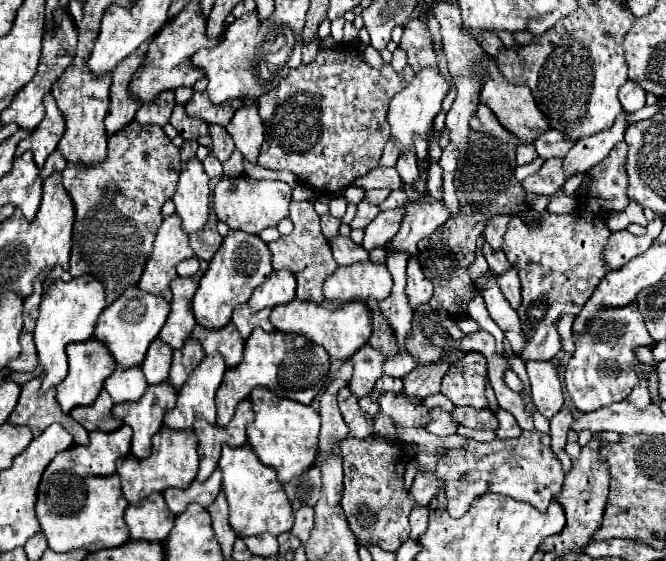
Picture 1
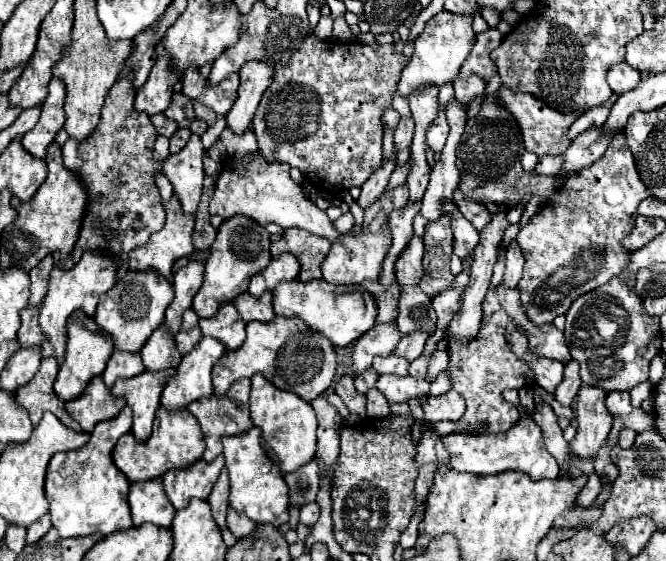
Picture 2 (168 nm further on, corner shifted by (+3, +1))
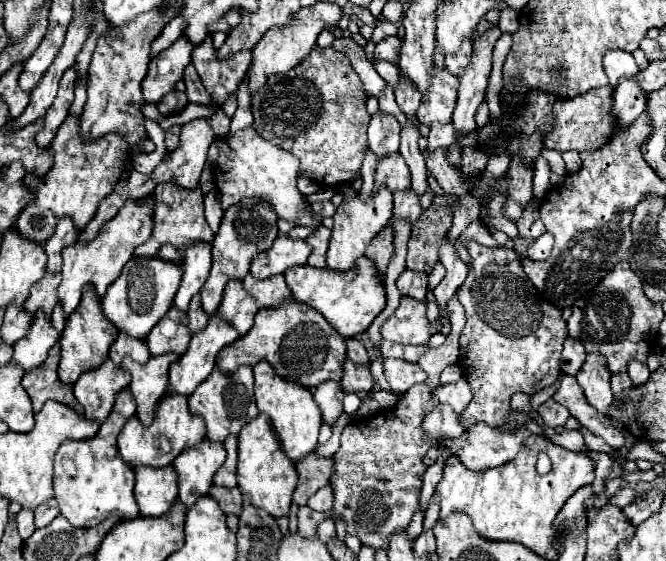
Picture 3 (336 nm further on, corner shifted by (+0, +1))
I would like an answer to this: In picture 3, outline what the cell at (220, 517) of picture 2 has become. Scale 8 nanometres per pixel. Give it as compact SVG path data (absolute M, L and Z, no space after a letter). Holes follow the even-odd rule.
M227 436L227 440L223 442L225 450L227 450L227 460L225 464L215 472L213 482L217 486L225 486L225 488L235 488L237 486L237 436Z

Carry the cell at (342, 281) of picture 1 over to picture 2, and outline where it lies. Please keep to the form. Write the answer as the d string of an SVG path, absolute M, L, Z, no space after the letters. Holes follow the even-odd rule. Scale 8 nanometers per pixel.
M372 224L368 232L348 232L340 244L332 244L328 258L322 264L322 276L326 282L336 286L352 286L362 284L364 280L378 280L382 272L382 262L388 250L388 232L384 232L384 224Z

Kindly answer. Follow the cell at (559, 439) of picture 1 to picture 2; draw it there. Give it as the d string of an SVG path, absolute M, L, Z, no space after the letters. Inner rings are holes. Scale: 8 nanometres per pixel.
M570 360L564 368L564 380L558 384L556 392L554 392L554 398L562 404L562 406L570 406L572 400L576 398L580 390L580 376L576 372L576 362Z

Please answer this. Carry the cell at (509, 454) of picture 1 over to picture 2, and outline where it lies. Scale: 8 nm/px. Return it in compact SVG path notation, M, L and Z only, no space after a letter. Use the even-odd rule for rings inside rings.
M520 418L514 428L500 434L490 436L468 436L460 432L452 432L442 438L444 448L450 454L450 464L458 472L468 472L476 476L492 476L502 474L508 470L518 470L528 474L532 480L544 480L544 478L558 478L560 468L552 454L548 454L542 432L538 424L532 418Z

